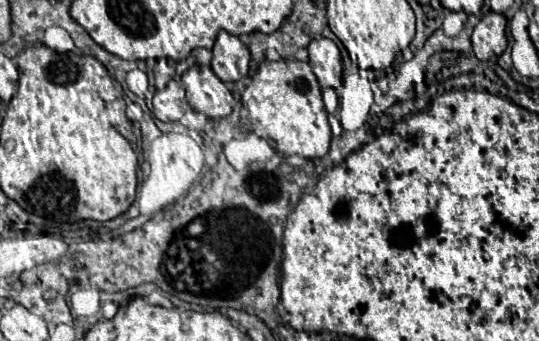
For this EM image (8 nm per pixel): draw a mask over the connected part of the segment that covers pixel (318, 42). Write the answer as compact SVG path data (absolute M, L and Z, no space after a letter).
M316 37L308 45L308 53L312 71L318 77L320 87L338 89L342 85L342 57L338 45L332 39Z

